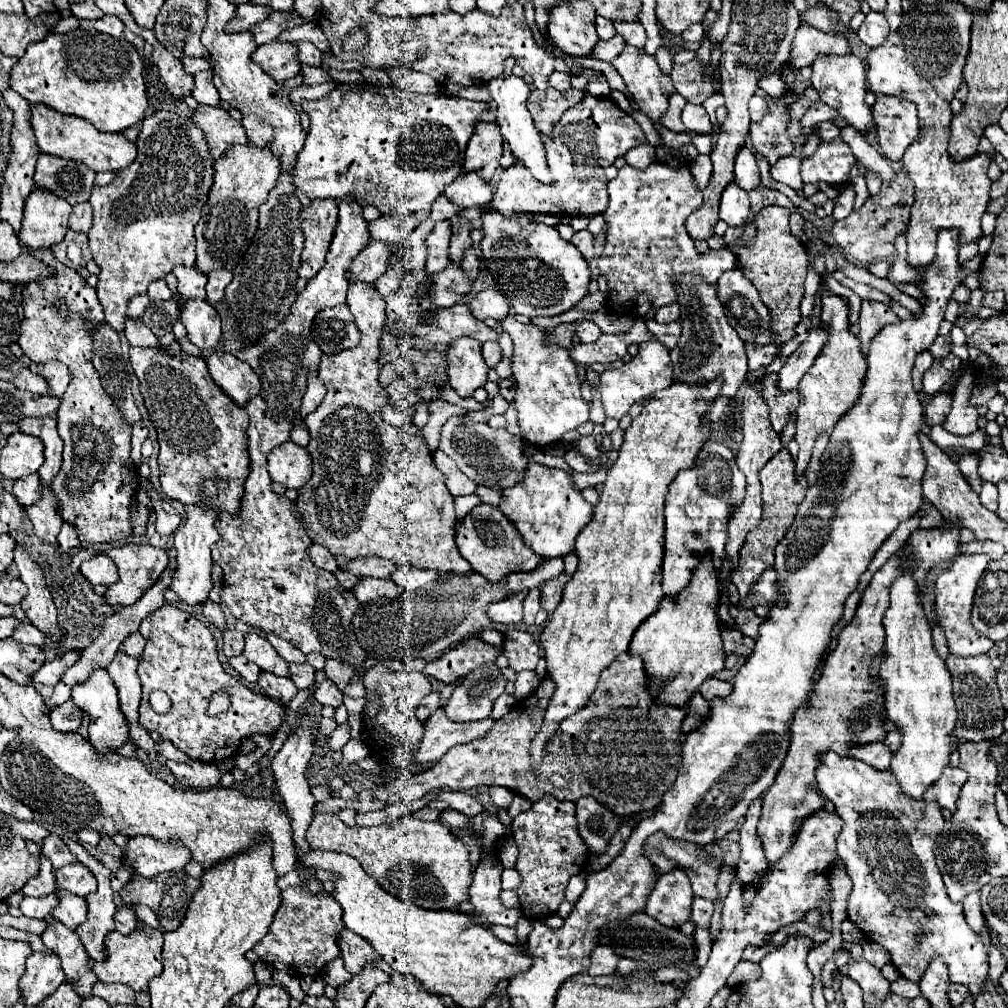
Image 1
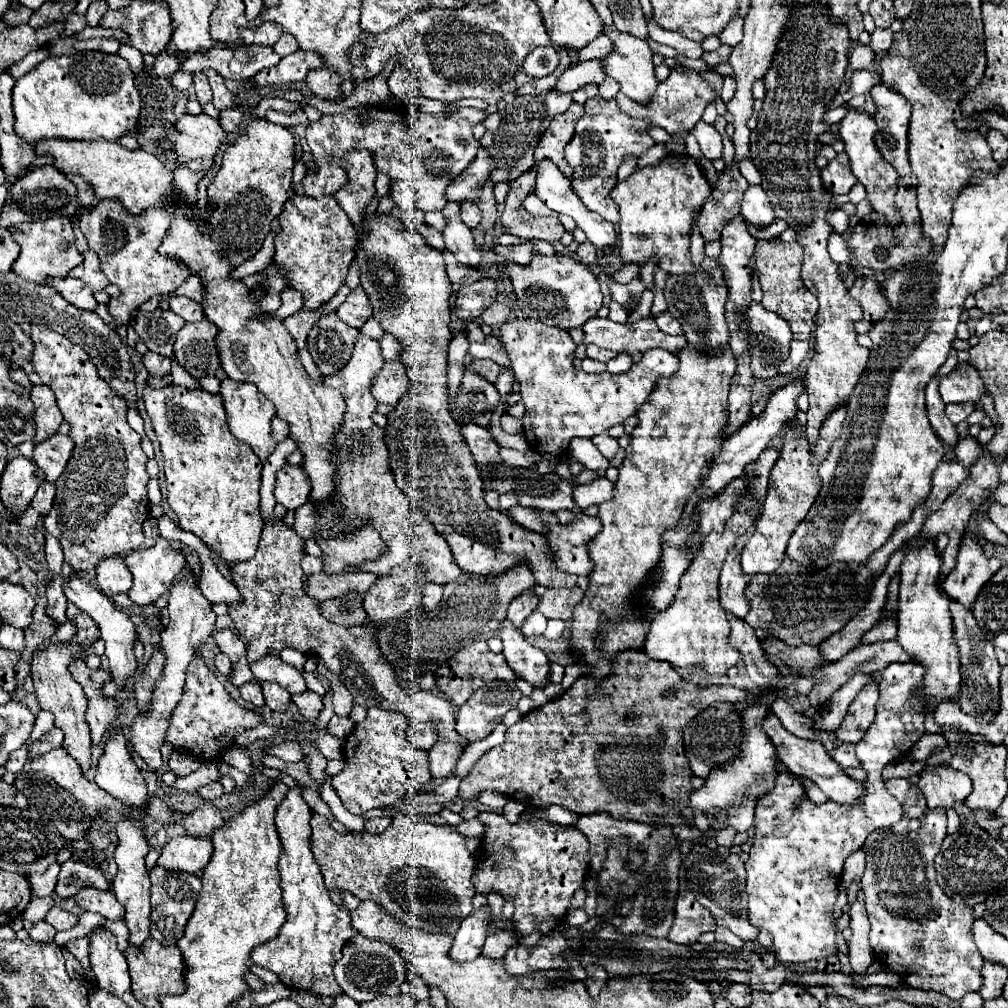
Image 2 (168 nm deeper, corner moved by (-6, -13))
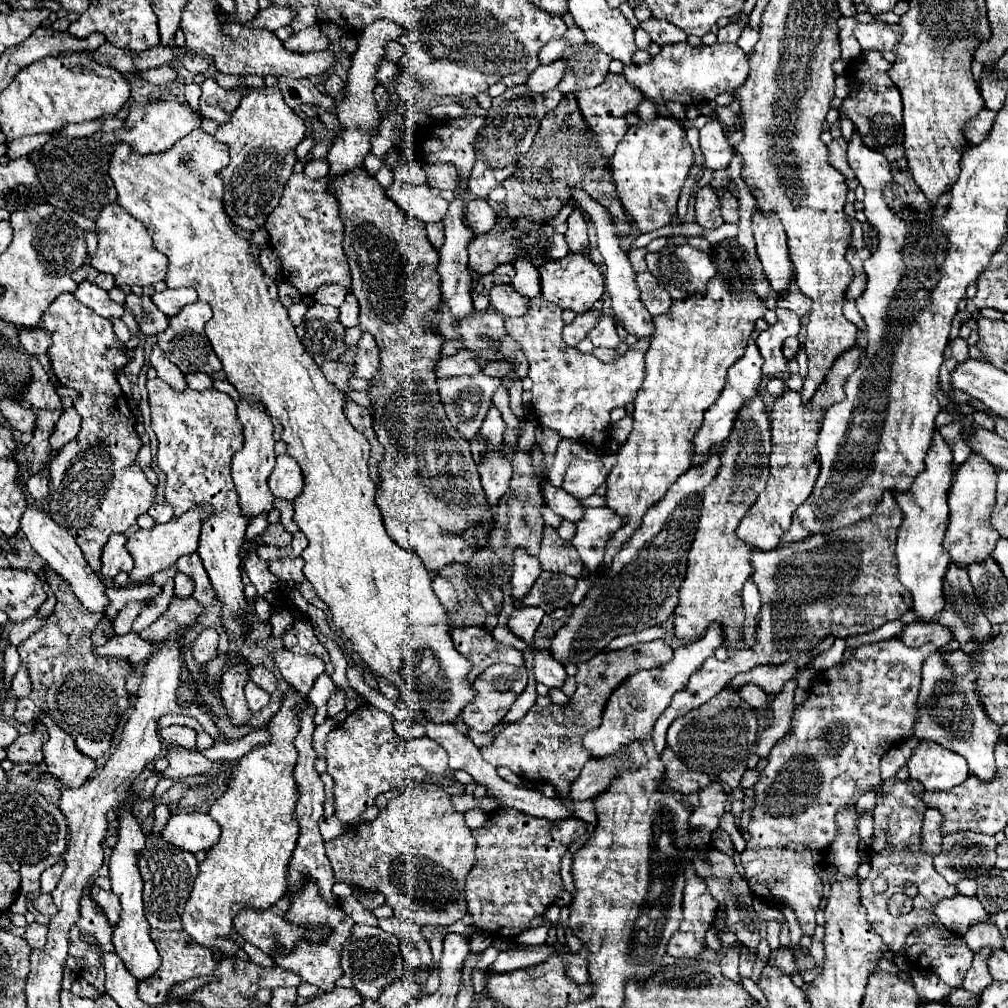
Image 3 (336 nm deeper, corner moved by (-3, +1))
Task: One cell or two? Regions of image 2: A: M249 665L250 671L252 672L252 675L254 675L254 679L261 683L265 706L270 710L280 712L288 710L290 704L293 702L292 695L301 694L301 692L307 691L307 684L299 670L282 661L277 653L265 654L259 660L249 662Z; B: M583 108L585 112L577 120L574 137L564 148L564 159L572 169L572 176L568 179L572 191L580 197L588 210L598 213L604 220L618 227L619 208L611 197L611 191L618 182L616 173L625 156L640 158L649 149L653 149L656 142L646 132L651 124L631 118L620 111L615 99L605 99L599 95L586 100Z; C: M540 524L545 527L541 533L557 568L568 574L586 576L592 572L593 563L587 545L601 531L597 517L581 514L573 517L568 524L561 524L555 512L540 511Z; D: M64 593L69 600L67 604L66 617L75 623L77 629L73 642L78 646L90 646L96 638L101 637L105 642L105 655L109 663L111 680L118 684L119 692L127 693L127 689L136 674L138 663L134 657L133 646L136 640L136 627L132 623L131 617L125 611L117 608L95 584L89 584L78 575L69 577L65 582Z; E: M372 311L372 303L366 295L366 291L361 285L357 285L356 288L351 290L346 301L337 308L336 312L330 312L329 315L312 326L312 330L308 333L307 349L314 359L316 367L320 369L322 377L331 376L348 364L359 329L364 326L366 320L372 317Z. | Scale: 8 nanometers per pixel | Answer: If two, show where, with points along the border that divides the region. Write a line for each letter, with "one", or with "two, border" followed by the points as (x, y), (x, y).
A: two, border (261, 683), (263, 681), (274, 681), (291, 695)
B: one
C: one
D: two, border (69, 602), (71, 601), (96, 622), (101, 636)
E: two, border (335, 312), (349, 326), (358, 329)

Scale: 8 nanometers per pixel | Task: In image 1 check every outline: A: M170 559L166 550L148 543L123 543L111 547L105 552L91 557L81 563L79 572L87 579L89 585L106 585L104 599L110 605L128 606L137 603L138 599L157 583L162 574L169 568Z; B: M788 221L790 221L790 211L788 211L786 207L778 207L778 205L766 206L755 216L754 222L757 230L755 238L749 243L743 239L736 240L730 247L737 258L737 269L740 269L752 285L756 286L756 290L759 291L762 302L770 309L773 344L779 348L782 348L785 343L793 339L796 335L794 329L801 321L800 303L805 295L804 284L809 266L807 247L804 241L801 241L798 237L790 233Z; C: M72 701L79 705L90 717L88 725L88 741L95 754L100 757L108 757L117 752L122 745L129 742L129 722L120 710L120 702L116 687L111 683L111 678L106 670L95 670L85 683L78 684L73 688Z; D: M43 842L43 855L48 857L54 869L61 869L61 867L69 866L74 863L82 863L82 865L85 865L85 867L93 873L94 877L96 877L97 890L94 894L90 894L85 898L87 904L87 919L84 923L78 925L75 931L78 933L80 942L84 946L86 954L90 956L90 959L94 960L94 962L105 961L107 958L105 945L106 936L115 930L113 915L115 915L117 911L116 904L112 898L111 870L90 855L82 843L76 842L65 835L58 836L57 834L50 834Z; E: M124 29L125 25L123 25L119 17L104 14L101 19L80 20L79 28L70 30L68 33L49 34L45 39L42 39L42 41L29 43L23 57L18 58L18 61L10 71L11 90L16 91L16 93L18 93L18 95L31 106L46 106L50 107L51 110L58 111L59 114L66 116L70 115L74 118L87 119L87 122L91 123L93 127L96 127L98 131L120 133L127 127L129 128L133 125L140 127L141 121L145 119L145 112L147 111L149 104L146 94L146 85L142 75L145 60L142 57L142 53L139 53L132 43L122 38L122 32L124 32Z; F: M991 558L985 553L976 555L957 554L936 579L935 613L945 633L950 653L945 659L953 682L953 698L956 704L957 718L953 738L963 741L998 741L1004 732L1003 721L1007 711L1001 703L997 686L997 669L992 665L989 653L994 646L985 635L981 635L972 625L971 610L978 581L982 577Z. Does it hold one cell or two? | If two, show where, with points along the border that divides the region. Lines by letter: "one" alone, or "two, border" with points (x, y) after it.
A: two, border (104, 552), (111, 558), (118, 573), (118, 577), (107, 586)
B: one
C: one
D: two, border (62, 836), (61, 838), (79, 862)
E: two, border (79, 28), (93, 29), (105, 34), (121, 37)
F: two, border (950, 652), (958, 656), (972, 656), (984, 652), (986, 654)

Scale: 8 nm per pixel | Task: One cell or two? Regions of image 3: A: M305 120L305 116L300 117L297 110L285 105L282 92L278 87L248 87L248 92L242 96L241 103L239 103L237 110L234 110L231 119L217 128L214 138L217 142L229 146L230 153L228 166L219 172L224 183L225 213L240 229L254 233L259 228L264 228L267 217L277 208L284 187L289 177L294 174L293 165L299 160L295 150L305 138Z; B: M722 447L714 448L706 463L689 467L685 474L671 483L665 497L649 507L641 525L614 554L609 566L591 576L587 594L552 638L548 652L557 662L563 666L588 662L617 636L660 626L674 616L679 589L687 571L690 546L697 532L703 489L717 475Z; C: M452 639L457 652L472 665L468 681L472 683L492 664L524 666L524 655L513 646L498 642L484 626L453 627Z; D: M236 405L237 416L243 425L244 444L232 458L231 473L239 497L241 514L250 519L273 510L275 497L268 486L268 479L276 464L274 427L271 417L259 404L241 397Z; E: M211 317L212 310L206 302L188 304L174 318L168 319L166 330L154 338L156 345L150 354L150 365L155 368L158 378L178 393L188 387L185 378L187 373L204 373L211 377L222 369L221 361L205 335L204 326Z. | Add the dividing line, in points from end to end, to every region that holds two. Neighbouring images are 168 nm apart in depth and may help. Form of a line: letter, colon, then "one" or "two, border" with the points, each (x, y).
A: one
B: one
C: one
D: one
E: two, border (156, 344), (170, 360), (185, 374)

